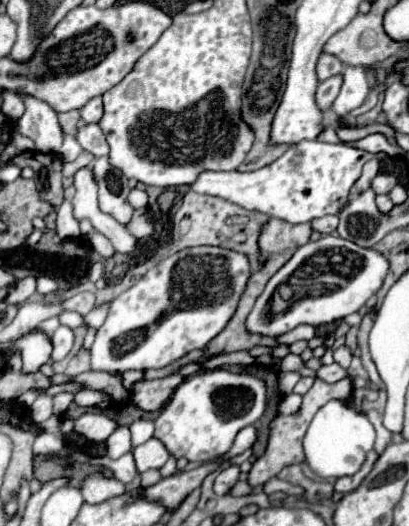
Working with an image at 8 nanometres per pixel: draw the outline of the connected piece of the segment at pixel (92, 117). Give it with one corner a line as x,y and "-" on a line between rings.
100,97
92,99
86,107
80,109
80,115
82,115
82,121
84,121
84,123
98,123
98,121
102,119
102,115
104,115
102,99
100,99

